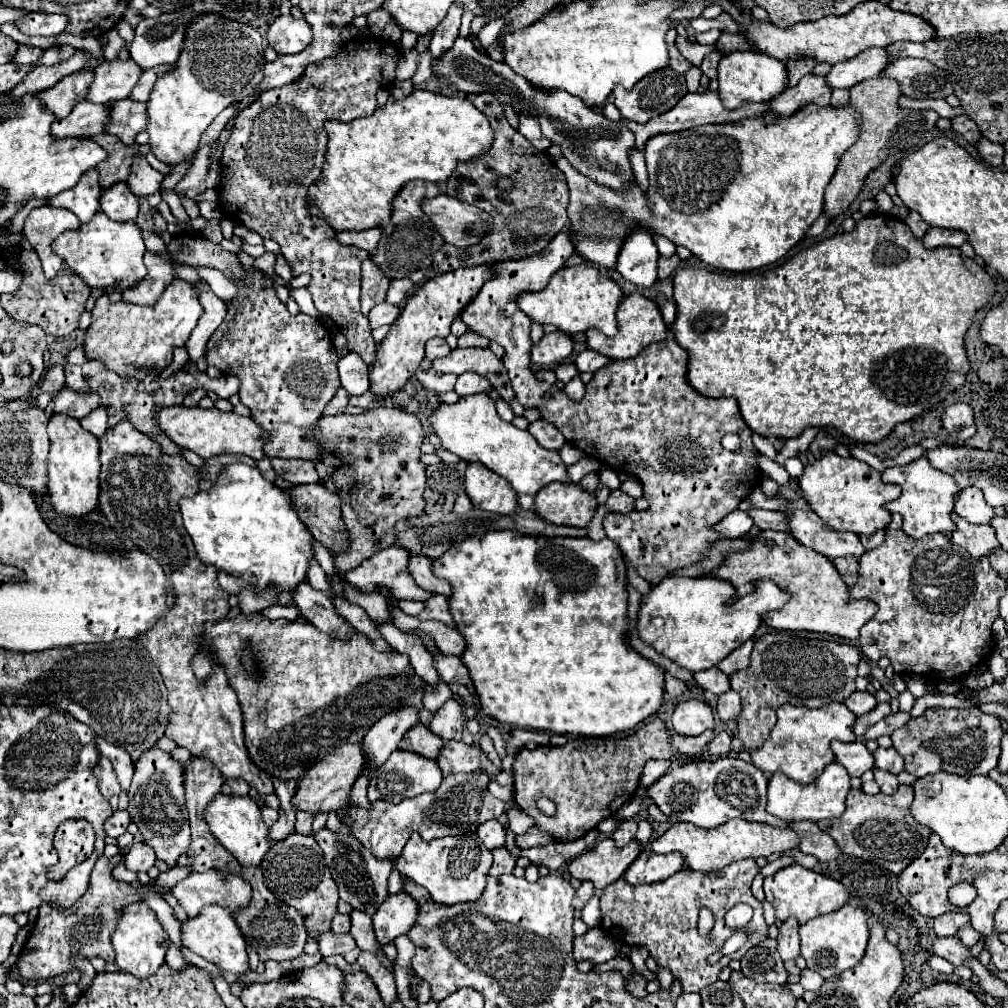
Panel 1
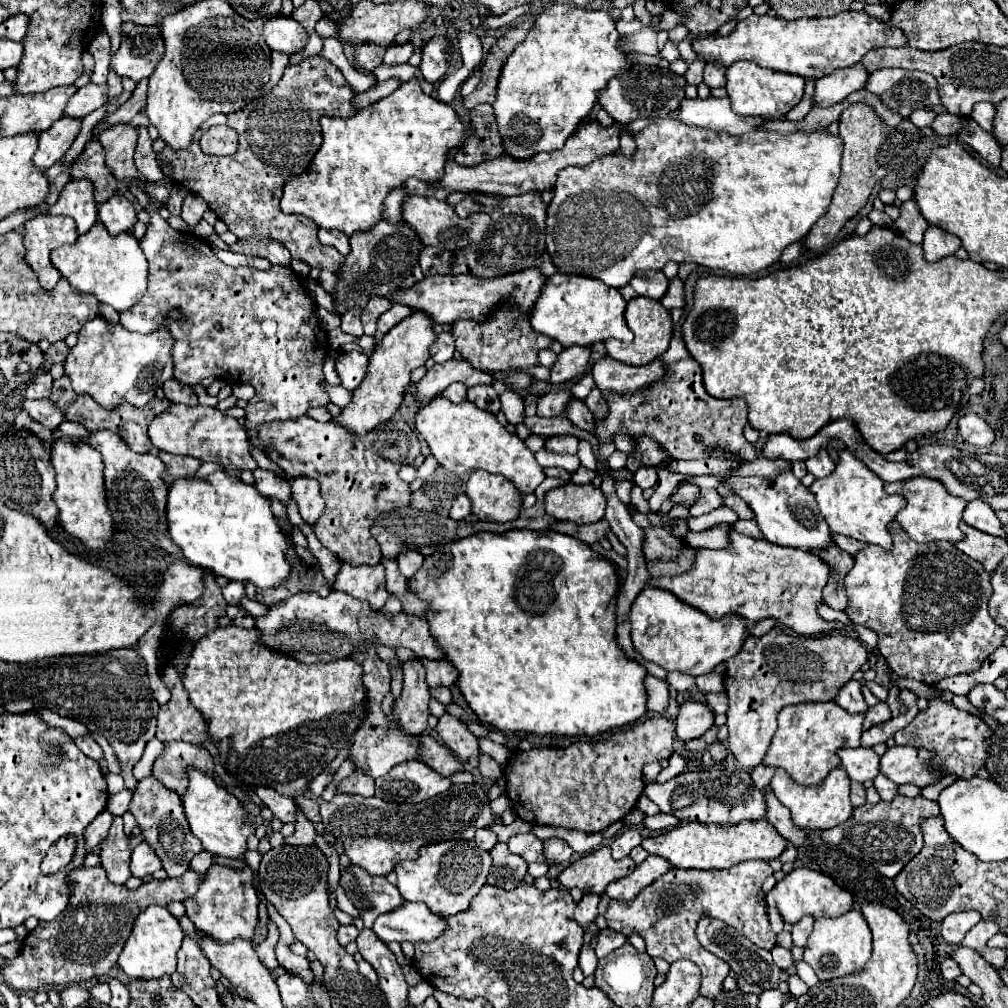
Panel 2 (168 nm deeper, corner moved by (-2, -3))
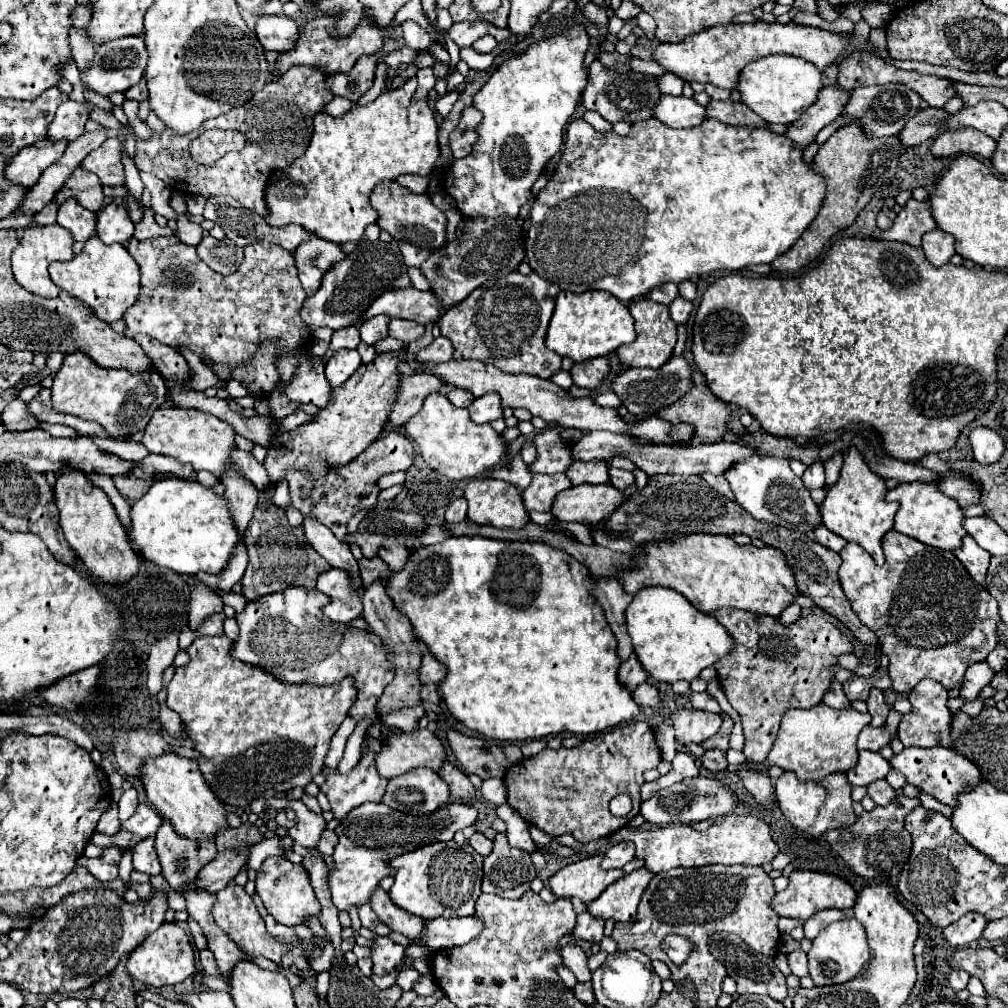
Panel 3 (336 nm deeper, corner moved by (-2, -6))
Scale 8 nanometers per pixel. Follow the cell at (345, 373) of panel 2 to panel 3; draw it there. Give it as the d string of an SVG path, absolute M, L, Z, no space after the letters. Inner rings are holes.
M342 349L338 353L334 353L328 361L326 361L326 379L330 381L332 387L340 387L342 383L346 383L352 373L362 365L362 359L358 355L358 351L348 351Z

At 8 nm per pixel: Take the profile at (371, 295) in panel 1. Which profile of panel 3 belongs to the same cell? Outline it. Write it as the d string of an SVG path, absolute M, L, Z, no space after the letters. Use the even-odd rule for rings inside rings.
M376 315L376 317L370 317L368 321L364 321L362 325L360 325L360 337L362 337L362 341L364 343L368 343L368 345L372 345L372 343L376 343L378 339L384 339L384 337L388 337L388 317L386 315Z

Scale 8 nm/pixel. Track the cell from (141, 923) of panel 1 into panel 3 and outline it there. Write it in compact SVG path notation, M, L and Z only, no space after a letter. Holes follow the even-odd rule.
M176 921L162 923L154 933L150 933L128 957L126 969L132 979L144 983L146 987L164 987L164 985L176 985L184 979L192 977L196 971L194 965L194 947L190 941L190 935L182 925Z

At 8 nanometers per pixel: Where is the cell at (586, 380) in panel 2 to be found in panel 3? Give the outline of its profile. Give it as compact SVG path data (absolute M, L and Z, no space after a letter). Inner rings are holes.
M612 391L596 393L592 399L594 399L594 403L600 403L602 407L620 407L620 399Z

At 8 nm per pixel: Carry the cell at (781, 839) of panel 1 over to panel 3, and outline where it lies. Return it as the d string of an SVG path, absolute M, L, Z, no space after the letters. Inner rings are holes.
M727 815L708 827L706 831L696 831L690 825L668 825L658 829L632 831L630 827L618 829L612 837L612 844L618 841L632 841L636 845L636 857L646 861L652 873L668 871L672 867L702 867L702 865L766 865L778 855L778 845L770 835L770 827L754 815Z

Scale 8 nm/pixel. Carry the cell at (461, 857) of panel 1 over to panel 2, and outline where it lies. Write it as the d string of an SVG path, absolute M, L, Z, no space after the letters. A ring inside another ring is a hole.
M474 840L428 844L420 850L420 856L416 860L404 860L394 868L398 876L396 886L404 900L424 902L436 916L454 916L468 910L470 900L486 884L490 862L490 854L480 850Z

